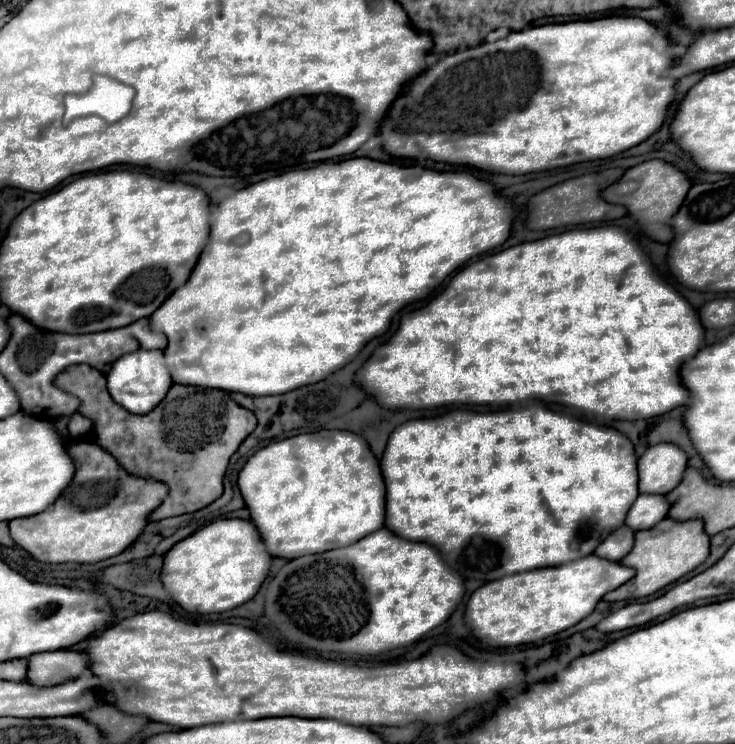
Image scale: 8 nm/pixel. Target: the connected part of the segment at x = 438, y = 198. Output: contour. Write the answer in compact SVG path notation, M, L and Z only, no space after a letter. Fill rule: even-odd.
M352 158L352 160L342 160L338 164L332 162L320 162L314 168L306 168L306 170L292 170L274 178L266 178L258 184L252 184L248 188L236 190L230 196L226 196L214 210L212 210L212 236L208 238L208 248L204 248L204 252L200 254L200 264L196 264L196 270L192 270L192 276L188 278L188 284L180 286L164 304L162 308L158 308L150 320L152 320L152 328L156 328L156 332L164 332L164 336L168 336L168 346L164 348L164 354L168 356L168 364L172 364L172 380L174 384L192 384L192 386L202 386L202 388L218 388L218 390L226 390L226 392L240 392L246 396L276 396L276 394L286 394L290 390L296 390L300 386L308 386L314 382L320 382L324 378L328 378L330 374L334 374L336 370L340 370L342 366L346 366L366 344L368 340L382 336L388 328L390 328L390 318L394 314L398 314L406 304L416 302L426 298L434 288L438 288L446 276L450 276L458 266L462 266L464 262L468 262L470 258L488 252L496 246L500 246L508 236L510 236L510 226L512 226L512 204L498 196L494 192L494 186L490 182L478 180L468 172L436 172L436 170L428 170L428 168L418 168L418 166L398 166L398 164L390 164L390 162L378 162L378 160L370 160L370 158Z

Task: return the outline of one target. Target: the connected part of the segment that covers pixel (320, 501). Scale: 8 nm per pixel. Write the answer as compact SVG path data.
M320 430L272 442L258 450L238 472L238 488L250 510L250 522L256 526L266 552L274 558L296 558L316 554L356 540L384 526L384 480L378 460L364 438L342 430Z

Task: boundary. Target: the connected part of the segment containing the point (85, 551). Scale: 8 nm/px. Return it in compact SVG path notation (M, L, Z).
M68 444L76 472L60 498L40 514L8 522L12 540L34 560L48 564L96 564L124 552L148 524L148 514L166 498L166 484L130 476L96 444Z

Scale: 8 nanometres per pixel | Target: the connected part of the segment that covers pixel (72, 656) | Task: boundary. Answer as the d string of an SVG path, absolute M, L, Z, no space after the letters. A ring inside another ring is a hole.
M54 650L54 652L32 654L28 658L26 680L32 680L32 684L40 686L52 686L76 680L86 672L88 672L88 660L84 652Z

